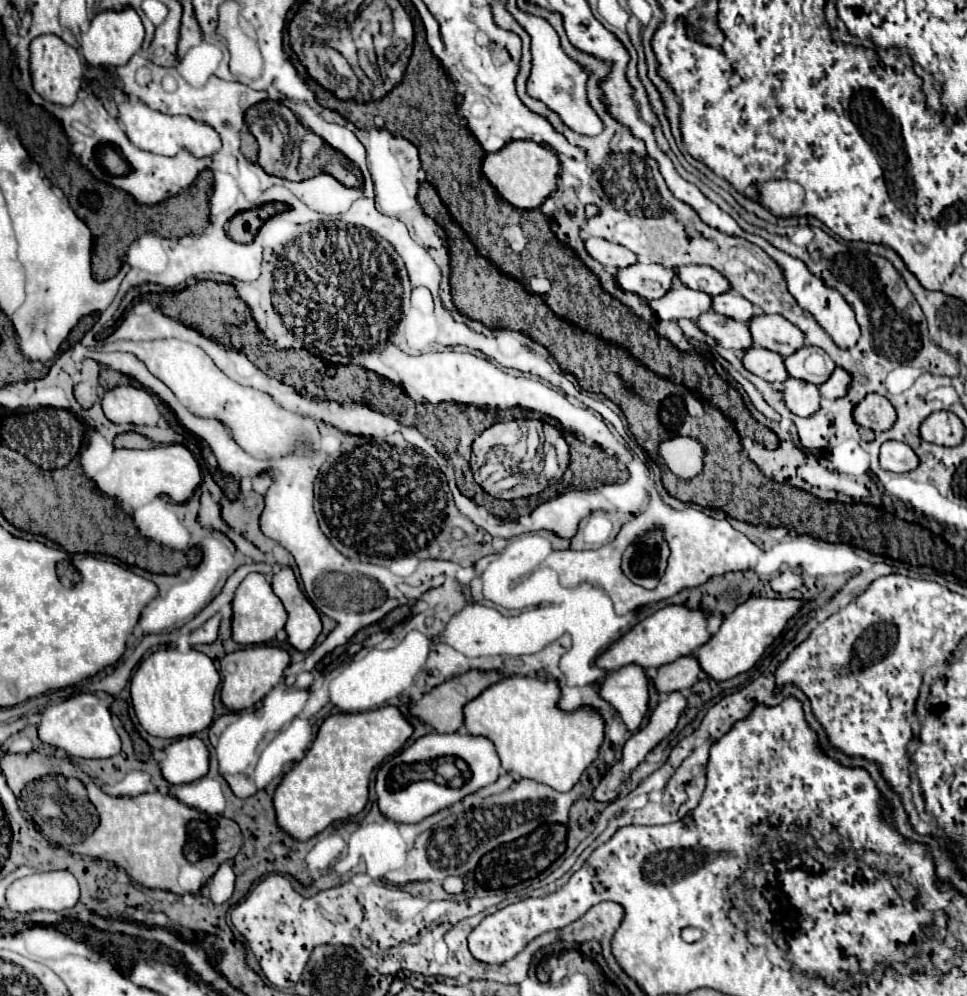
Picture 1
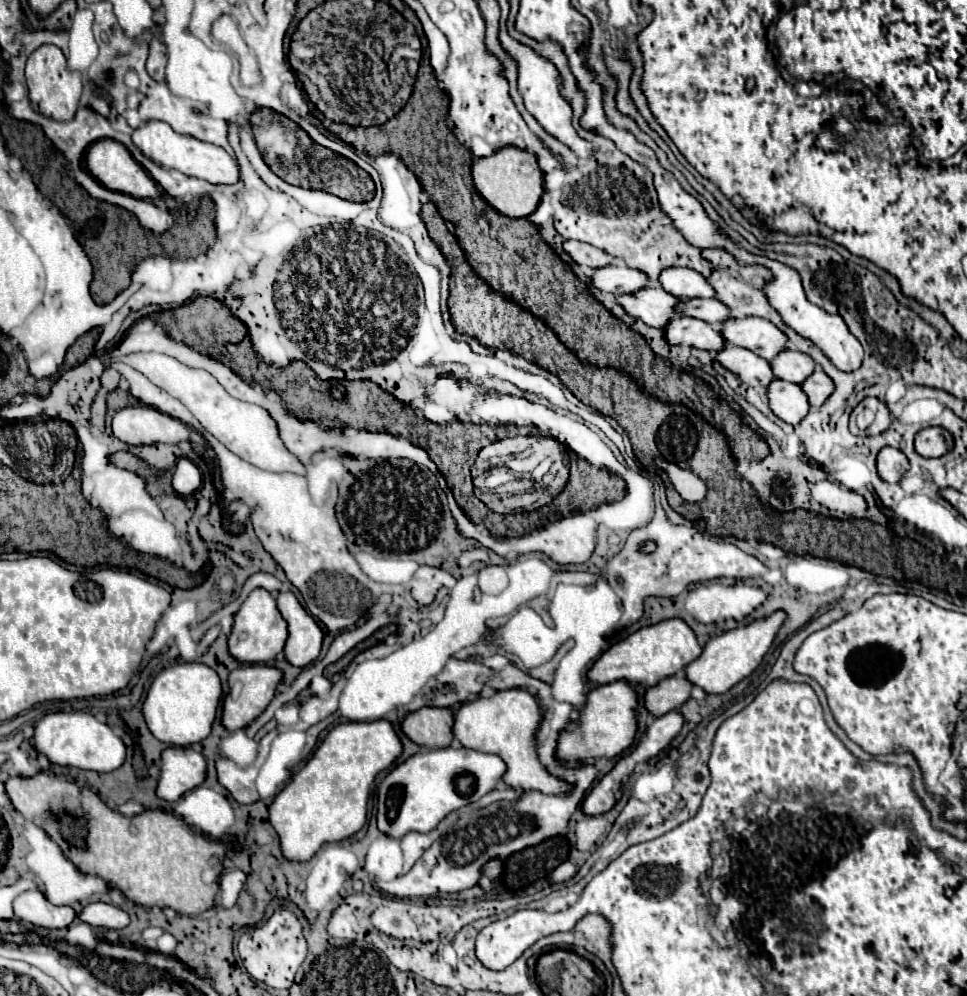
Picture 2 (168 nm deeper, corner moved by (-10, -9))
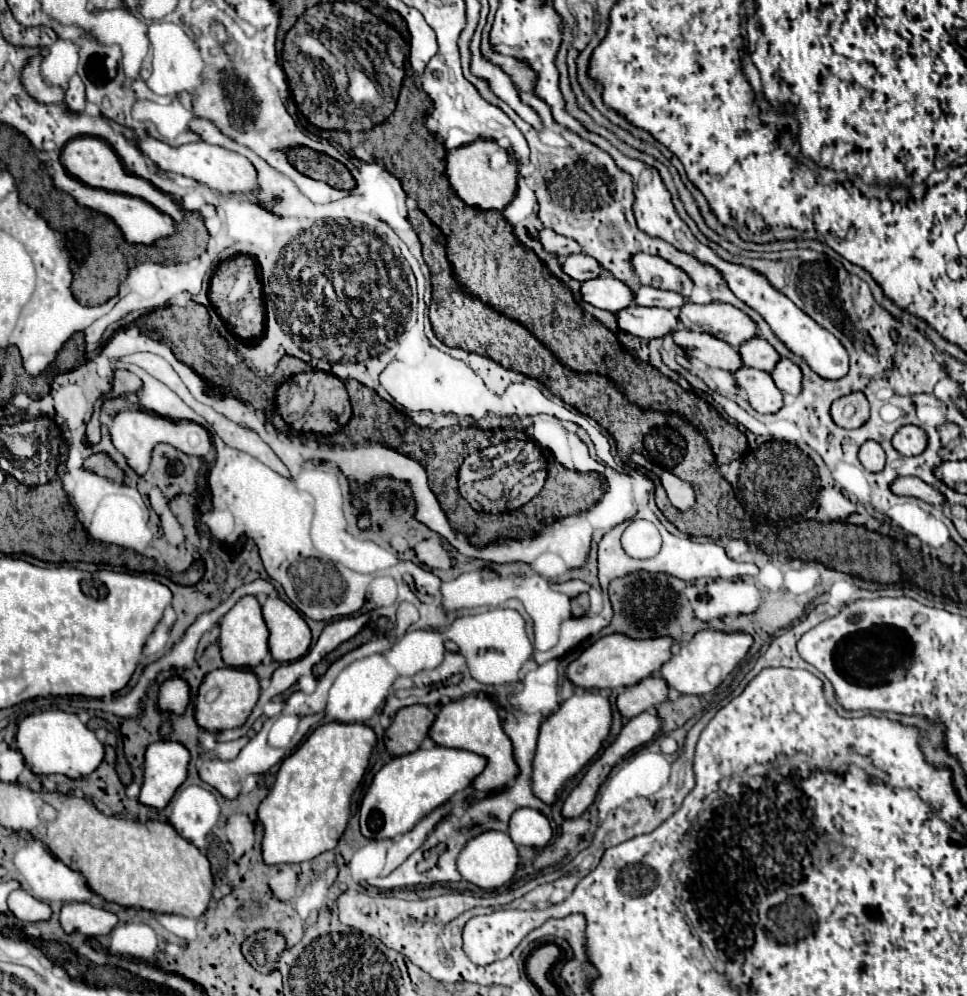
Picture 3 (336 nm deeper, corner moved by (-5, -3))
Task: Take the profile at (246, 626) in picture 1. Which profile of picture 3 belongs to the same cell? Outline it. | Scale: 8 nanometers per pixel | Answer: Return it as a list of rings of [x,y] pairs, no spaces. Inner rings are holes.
[[[243,597],[219,623],[219,649],[221,649],[221,657],[225,661],[227,667],[247,667],[253,669],[255,665],[259,665],[267,655],[269,655],[269,647],[267,647],[267,639],[269,639],[269,629],[263,621],[261,615],[261,605],[257,603],[255,597]]]

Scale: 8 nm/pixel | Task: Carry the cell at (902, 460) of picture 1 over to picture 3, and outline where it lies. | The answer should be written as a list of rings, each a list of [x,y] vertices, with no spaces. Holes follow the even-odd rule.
[[[865,441],[859,447],[857,457],[867,471],[881,471],[885,467],[885,453],[883,453],[881,445],[877,445],[875,441]]]

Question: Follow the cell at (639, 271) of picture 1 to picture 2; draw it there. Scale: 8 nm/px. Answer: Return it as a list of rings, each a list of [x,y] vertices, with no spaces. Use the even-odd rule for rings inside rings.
[[[612,265],[612,267],[604,267],[604,269],[596,269],[594,271],[594,279],[592,283],[606,293],[612,295],[632,295],[644,287],[648,287],[648,275],[644,271],[638,269],[630,269],[624,265]]]

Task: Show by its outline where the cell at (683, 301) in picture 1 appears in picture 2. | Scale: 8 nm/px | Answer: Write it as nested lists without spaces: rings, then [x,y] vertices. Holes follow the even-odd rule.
[[[649,281],[648,287],[632,295],[622,295],[618,297],[618,303],[622,303],[622,307],[642,319],[646,325],[650,327],[666,327],[672,319],[682,317],[676,307],[682,303],[682,299],[666,293],[658,281]]]

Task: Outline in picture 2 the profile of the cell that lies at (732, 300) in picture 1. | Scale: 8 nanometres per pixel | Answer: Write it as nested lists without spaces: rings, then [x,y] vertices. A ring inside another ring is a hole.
[[[690,299],[678,305],[678,313],[702,319],[710,323],[714,329],[720,329],[728,319],[732,319],[730,307],[726,307],[718,299]]]

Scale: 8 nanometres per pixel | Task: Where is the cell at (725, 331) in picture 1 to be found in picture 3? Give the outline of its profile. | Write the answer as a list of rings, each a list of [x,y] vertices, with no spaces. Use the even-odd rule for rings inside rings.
[[[625,307],[615,313],[619,329],[641,337],[641,339],[655,339],[665,337],[677,327],[677,311],[659,309],[659,307]]]

